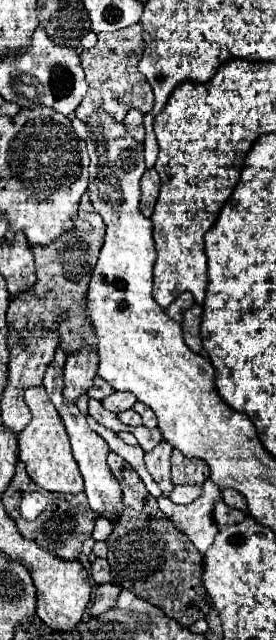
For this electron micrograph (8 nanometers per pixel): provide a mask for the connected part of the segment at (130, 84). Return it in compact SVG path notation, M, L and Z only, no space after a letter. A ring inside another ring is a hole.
M140 24L128 26L118 32L106 32L106 34L100 32L98 34L98 44L80 54L80 64L84 68L84 76L88 80L90 90L88 90L88 96L84 96L84 100L80 102L80 106L74 112L78 120L86 122L86 118L92 112L104 110L122 122L126 112L132 108L136 108L144 114L152 110L152 106L154 106L152 88L144 80L144 76L138 72L138 62L142 58L142 50L144 50L144 42L142 42Z

